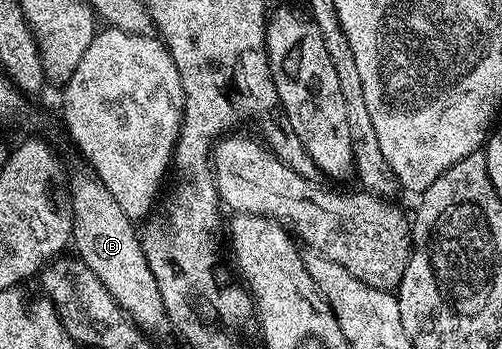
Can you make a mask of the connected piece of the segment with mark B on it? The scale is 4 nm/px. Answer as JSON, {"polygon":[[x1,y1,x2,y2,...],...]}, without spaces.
{"polygon":[[94,173,79,174,70,179,71,211,73,212,73,228,71,242,77,253,78,261,84,262,105,284,105,288,130,318,144,332,151,330,167,330,169,321,165,304,161,300,161,288,157,288,157,278,153,276,153,268,145,260,145,252,141,248,139,230,136,223,113,200,109,188,101,184]]}

